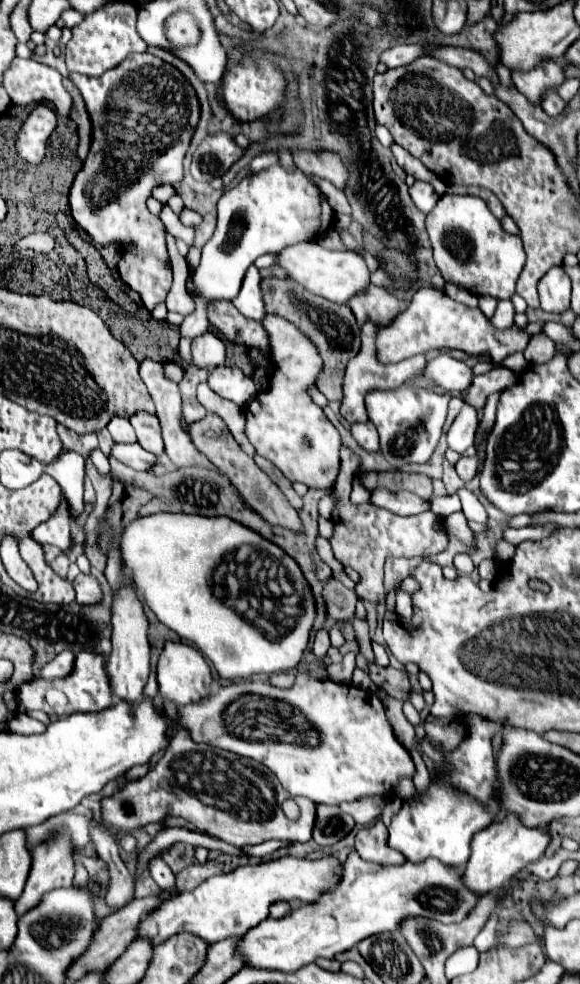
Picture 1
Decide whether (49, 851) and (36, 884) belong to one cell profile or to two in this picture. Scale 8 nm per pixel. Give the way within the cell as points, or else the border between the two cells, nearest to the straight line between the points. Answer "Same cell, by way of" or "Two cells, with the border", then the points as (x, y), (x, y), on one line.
Same cell, by way of (42, 866)

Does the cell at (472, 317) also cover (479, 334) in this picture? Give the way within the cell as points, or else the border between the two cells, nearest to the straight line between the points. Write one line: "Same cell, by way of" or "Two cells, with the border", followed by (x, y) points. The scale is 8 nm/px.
Same cell, by way of (470, 325)

